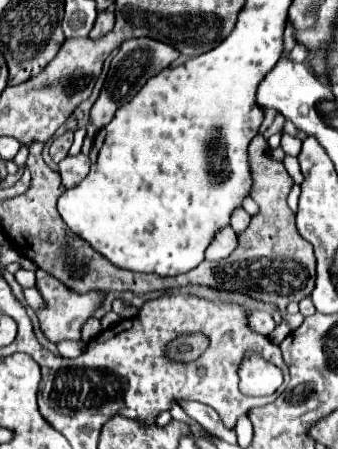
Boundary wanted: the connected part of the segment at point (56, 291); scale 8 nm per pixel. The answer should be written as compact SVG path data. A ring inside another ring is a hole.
M37 269L35 273L37 273L37 289L39 289L39 293L43 295L43 299L45 299L45 303L47 303L47 307L37 313L43 335L45 335L51 343L59 343L59 341L63 341L63 339L79 339L79 331L81 331L83 323L85 323L85 321L91 317L91 313L101 305L105 293L99 293L99 291L89 291L89 293L83 293L83 295L79 295L79 293L69 293L67 287L65 287L61 281L53 279L49 273L45 273L45 271L41 271L41 269Z

